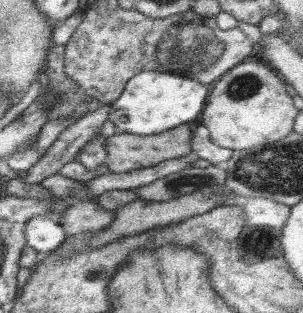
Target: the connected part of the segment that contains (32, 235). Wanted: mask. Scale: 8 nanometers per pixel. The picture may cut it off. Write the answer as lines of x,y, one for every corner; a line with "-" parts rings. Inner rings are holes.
46,214
29,218
24,230
27,246
39,253
49,253
61,246
66,240
64,227

